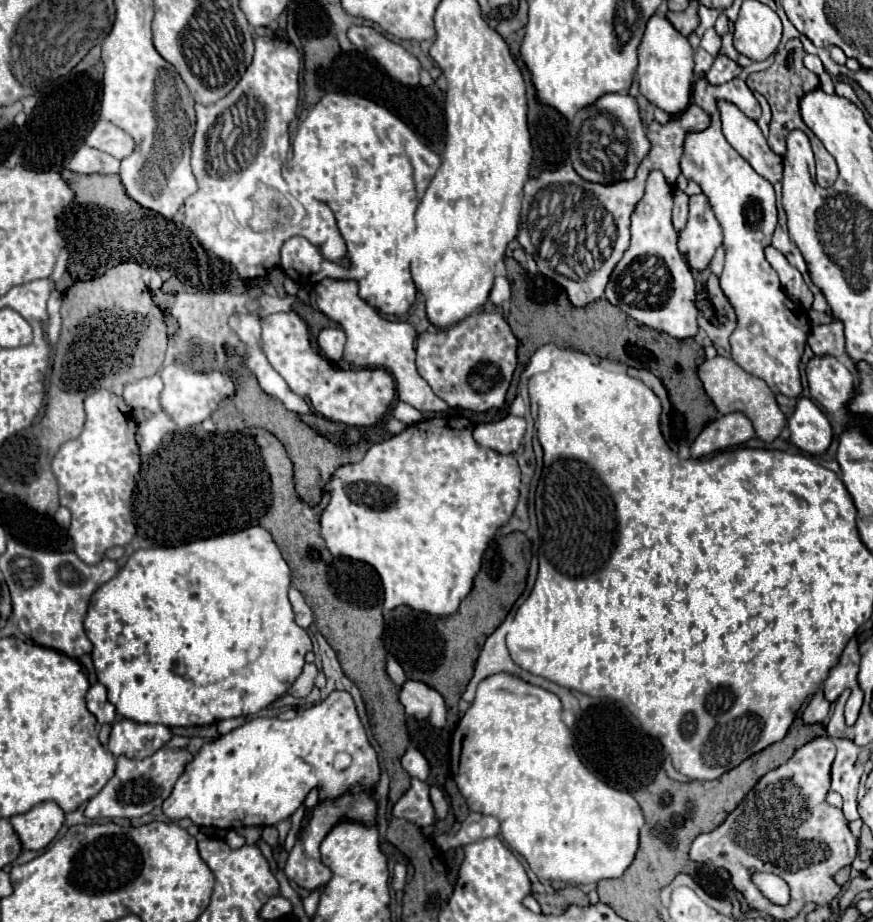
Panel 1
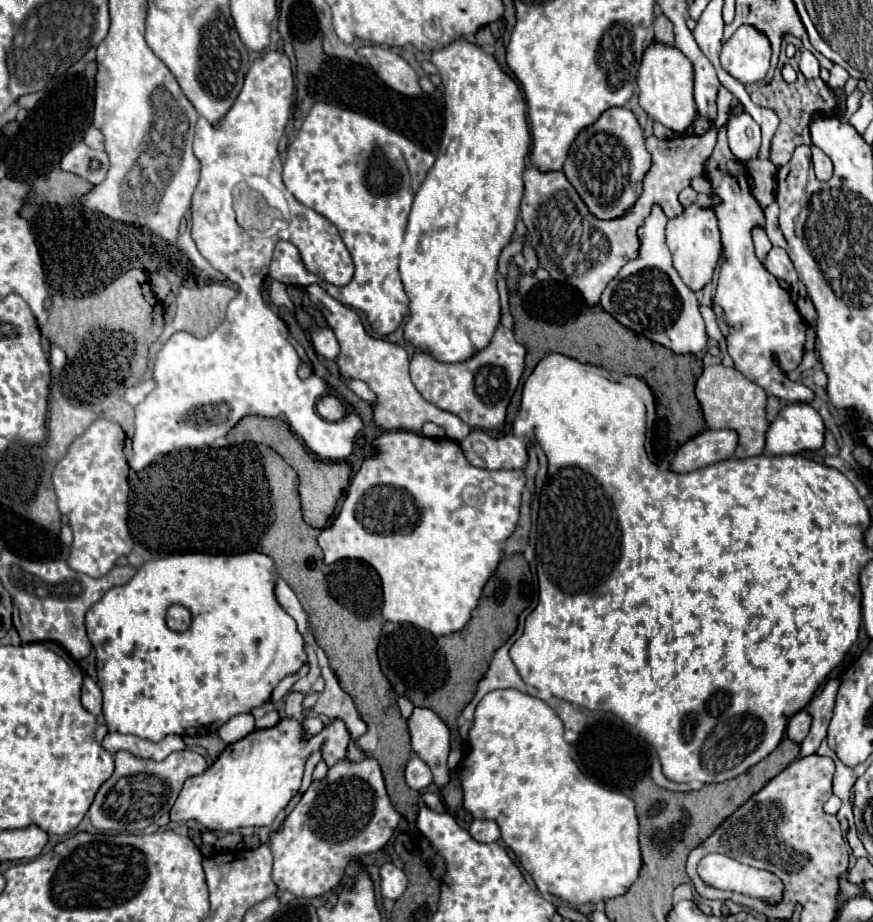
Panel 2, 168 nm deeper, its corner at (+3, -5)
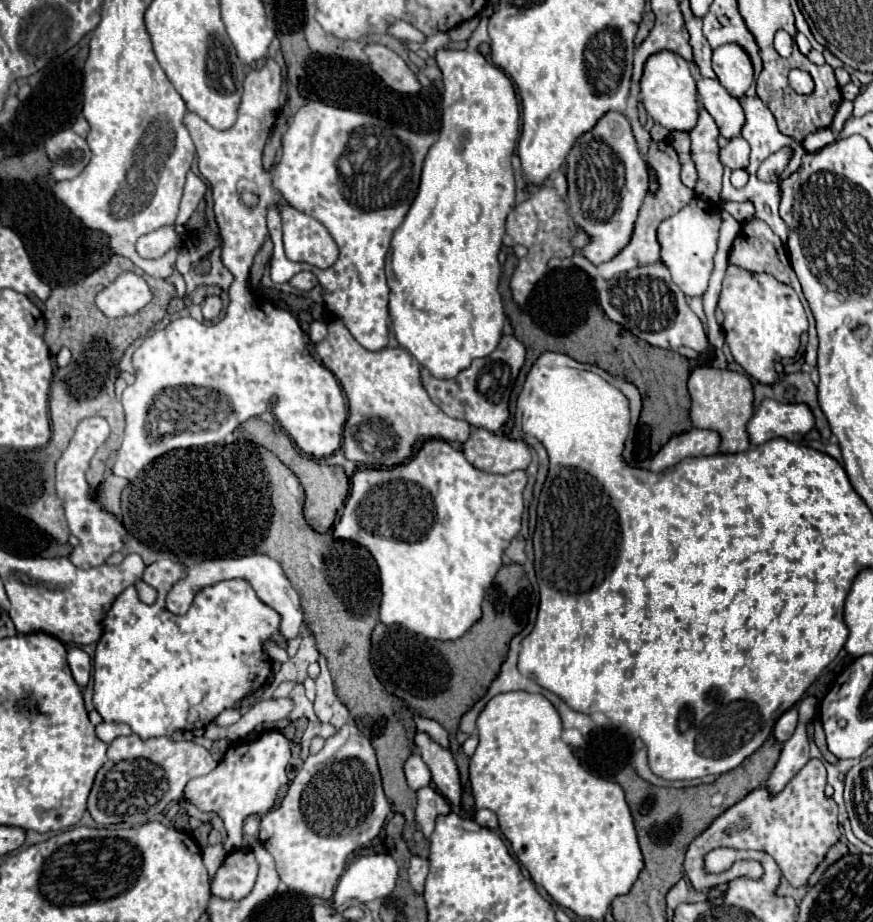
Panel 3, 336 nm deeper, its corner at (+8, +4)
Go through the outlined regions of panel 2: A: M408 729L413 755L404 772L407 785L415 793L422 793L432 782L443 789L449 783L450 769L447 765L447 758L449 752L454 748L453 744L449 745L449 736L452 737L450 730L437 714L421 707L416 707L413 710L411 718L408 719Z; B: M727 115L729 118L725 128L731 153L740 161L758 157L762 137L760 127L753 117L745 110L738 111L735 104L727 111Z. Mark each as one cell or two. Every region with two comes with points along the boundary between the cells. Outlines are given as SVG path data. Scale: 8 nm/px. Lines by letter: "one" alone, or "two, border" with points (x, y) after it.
A: two, border (413, 755), (417, 755), (428, 766), (434, 781)
B: one

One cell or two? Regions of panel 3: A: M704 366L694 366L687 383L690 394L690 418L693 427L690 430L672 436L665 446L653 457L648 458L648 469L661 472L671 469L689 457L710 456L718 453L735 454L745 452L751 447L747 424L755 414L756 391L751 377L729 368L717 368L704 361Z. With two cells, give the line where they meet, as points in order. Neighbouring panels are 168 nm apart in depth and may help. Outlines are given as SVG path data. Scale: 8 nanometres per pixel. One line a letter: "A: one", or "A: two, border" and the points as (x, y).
A: two, border (693, 427), (713, 429), (720, 436), (719, 452)

